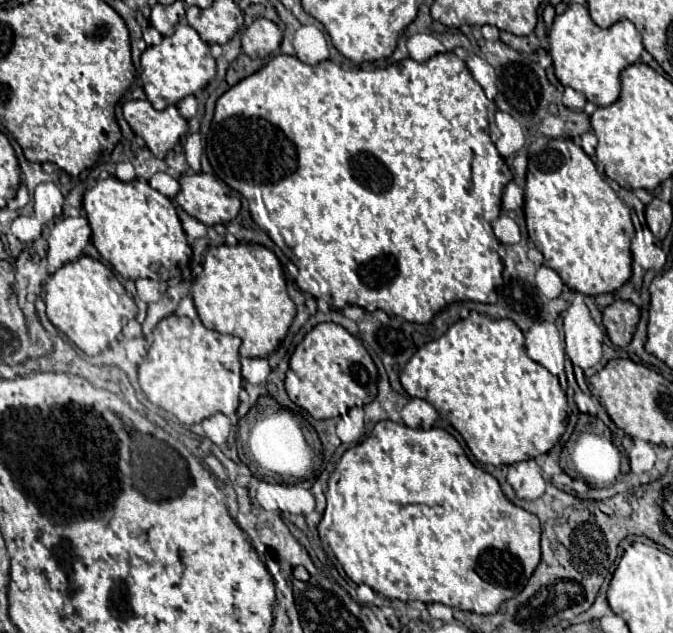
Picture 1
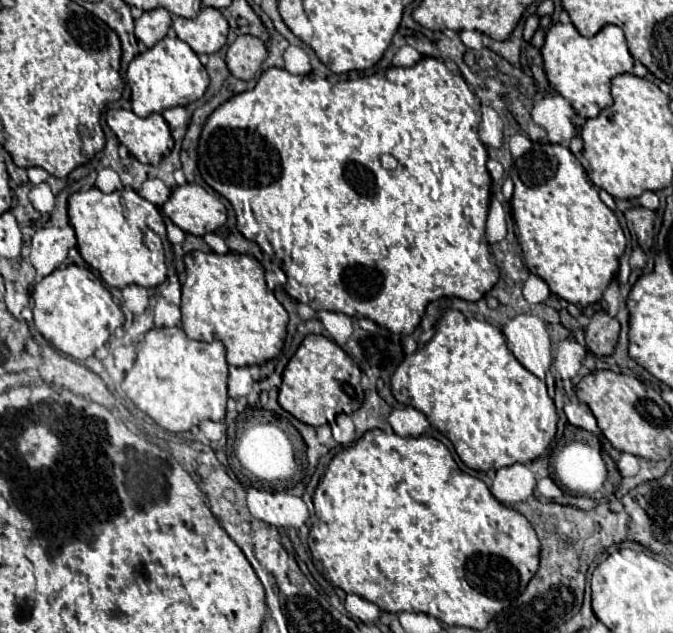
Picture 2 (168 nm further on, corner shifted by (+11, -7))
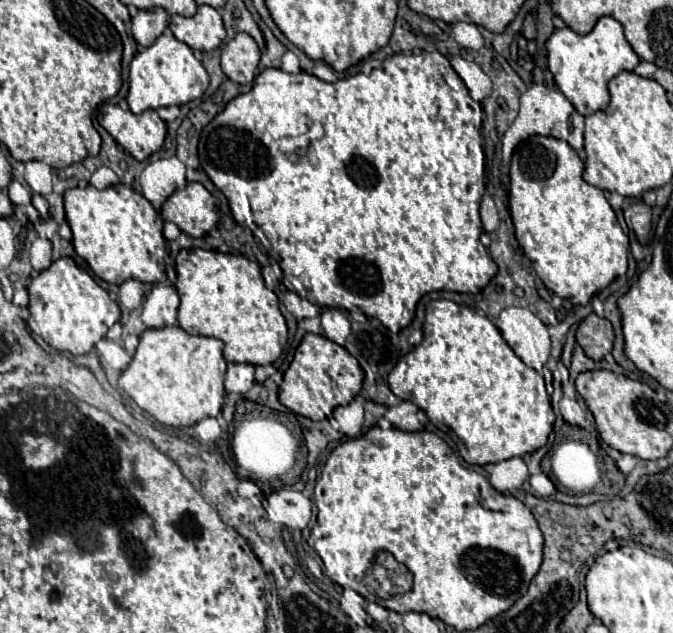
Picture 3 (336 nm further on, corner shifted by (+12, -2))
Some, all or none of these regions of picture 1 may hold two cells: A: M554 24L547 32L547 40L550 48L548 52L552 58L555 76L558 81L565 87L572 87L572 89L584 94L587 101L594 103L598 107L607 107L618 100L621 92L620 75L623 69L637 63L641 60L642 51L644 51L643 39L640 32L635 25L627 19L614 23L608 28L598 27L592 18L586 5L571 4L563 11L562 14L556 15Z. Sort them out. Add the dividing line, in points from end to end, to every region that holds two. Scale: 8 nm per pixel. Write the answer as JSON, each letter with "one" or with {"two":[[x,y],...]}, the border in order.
{"A":"one"}

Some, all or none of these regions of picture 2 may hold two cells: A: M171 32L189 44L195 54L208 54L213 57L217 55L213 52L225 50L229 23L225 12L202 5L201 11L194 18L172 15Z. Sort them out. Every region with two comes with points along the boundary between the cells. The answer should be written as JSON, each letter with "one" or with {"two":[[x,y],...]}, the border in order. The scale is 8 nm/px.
{"A":"one"}

